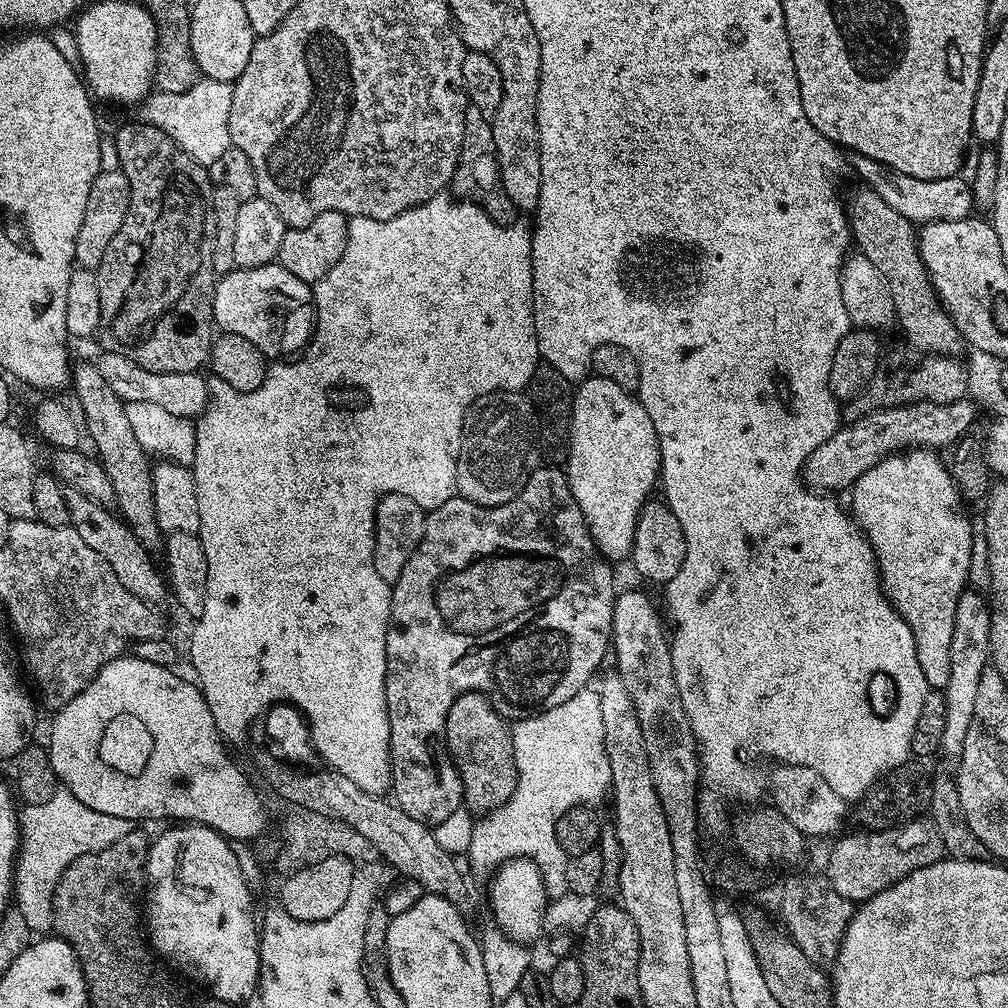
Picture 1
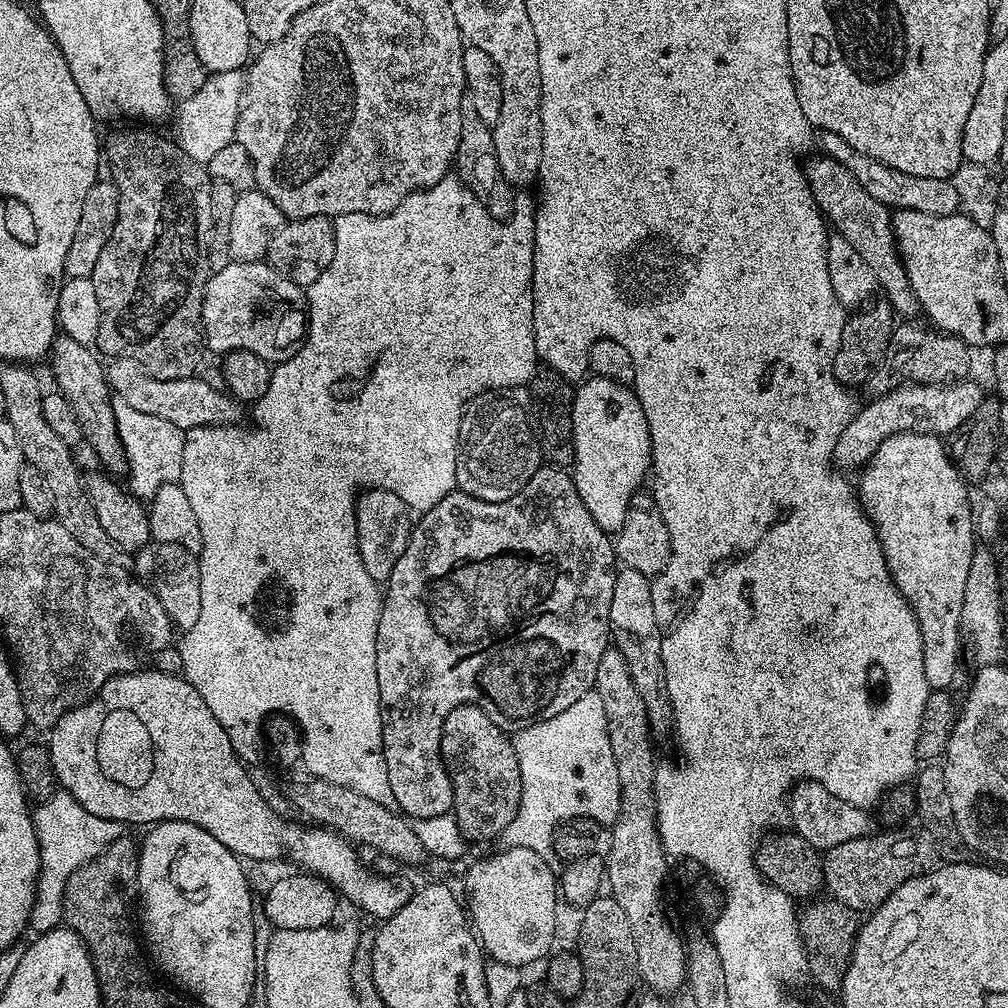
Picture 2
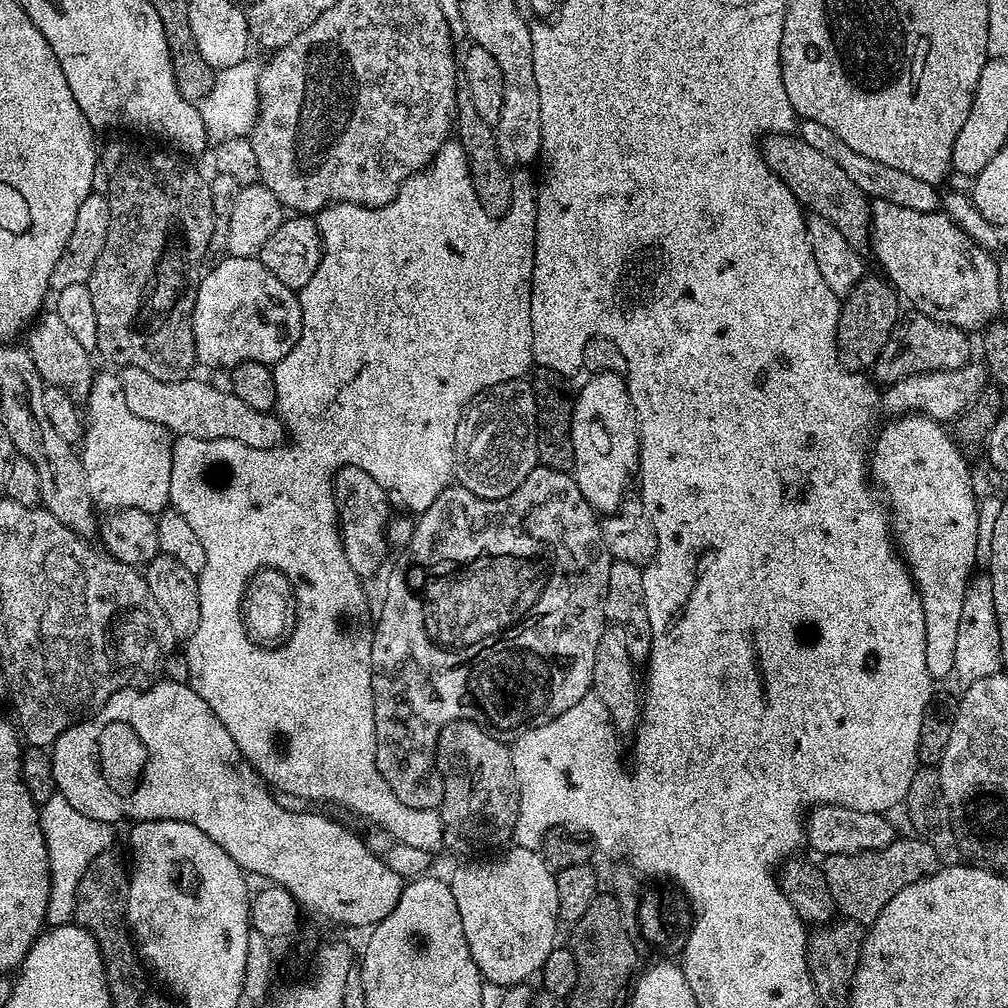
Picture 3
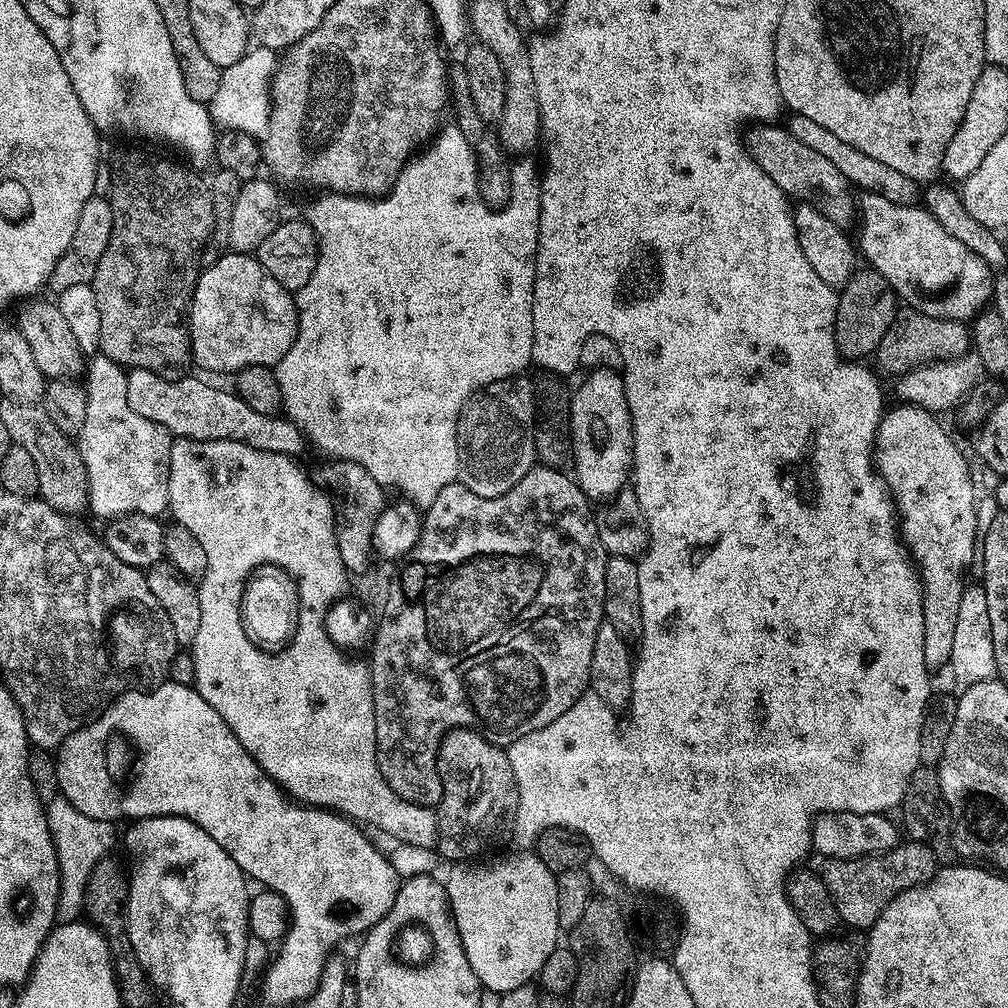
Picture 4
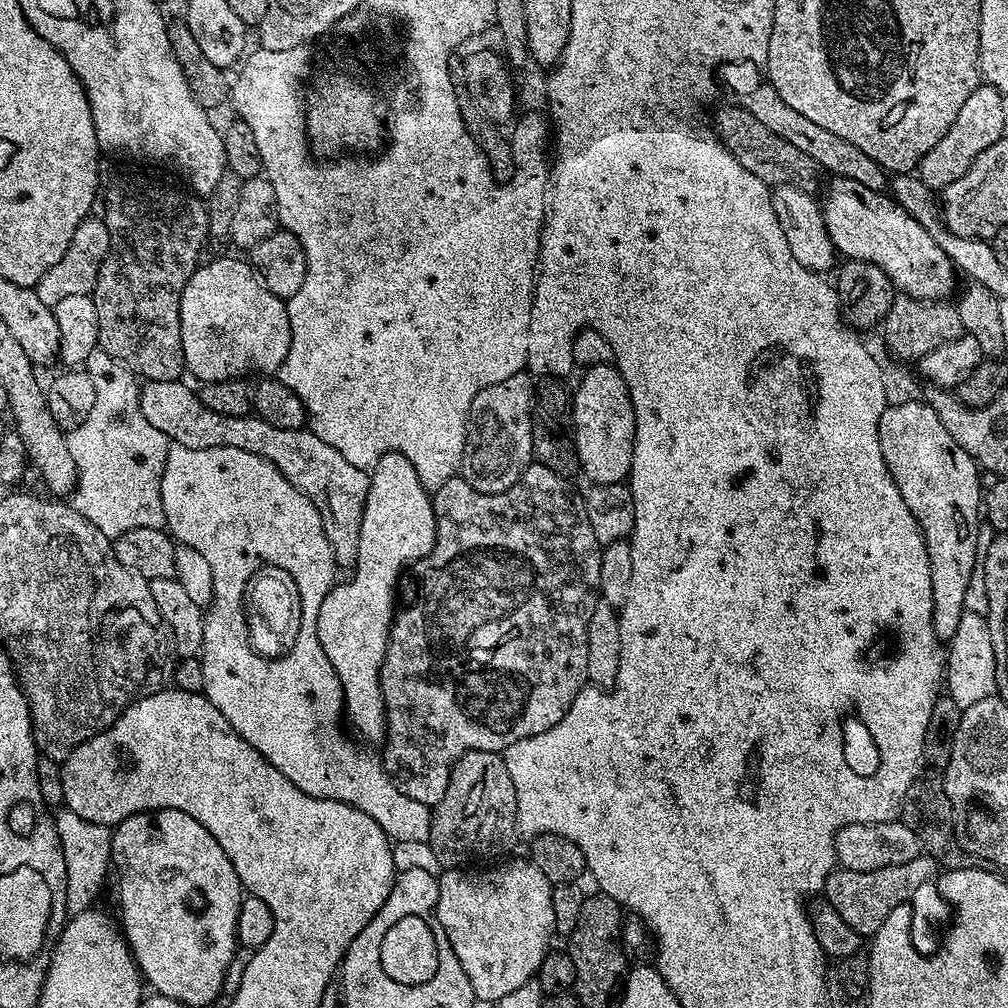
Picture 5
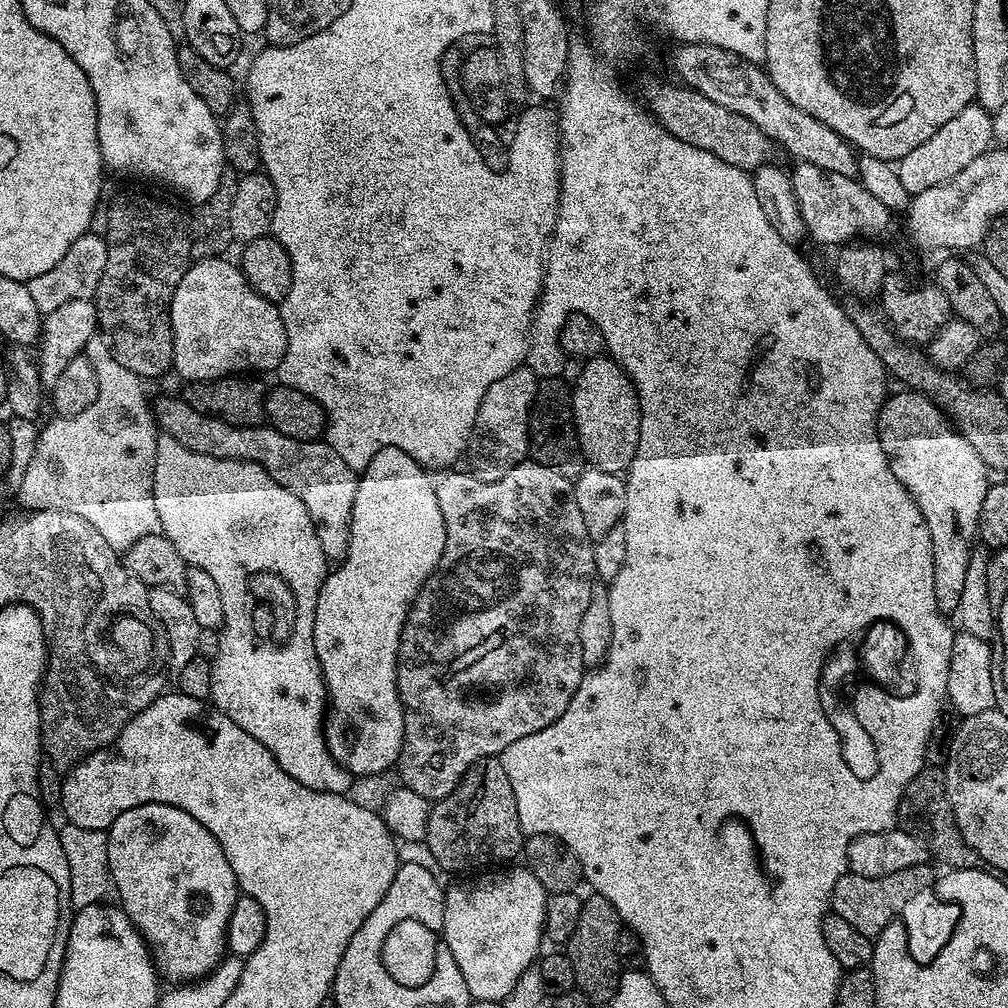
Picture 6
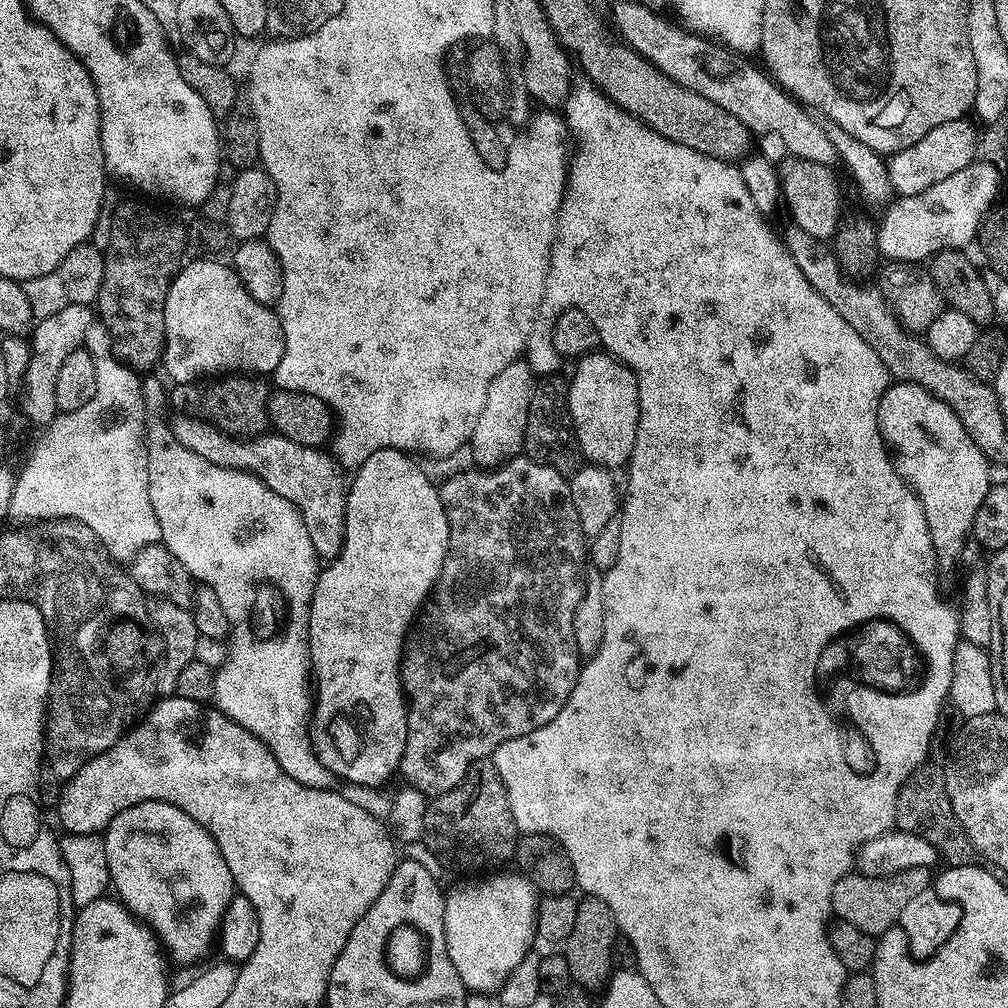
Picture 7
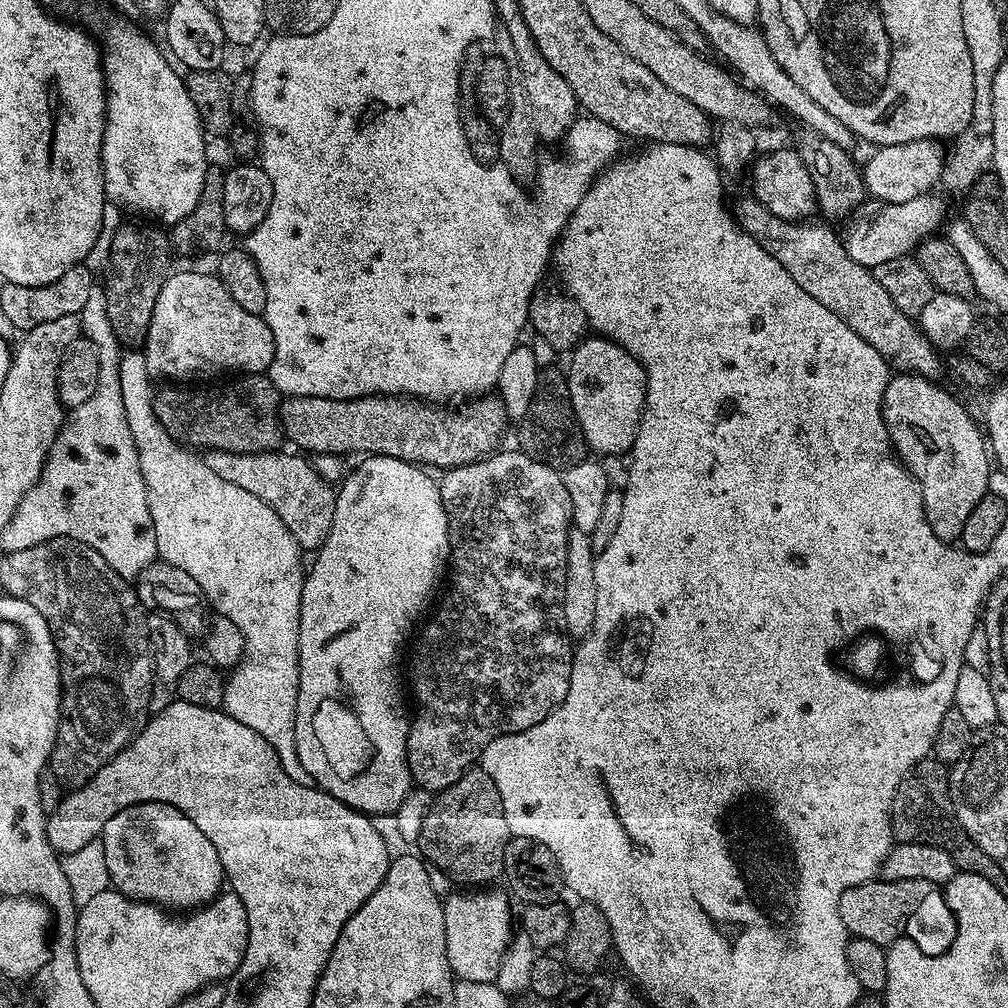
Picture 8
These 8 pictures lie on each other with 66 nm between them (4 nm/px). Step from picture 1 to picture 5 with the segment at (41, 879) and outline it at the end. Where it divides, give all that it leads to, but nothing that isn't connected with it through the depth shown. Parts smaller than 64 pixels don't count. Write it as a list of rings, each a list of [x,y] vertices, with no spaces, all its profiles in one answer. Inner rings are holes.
[[[67,810],[57,811],[54,819],[58,838],[62,842],[62,858],[66,858],[66,910],[69,917],[73,917],[97,903],[96,899],[108,880],[113,829],[106,824],[86,822],[86,818],[78,818],[78,814]]]

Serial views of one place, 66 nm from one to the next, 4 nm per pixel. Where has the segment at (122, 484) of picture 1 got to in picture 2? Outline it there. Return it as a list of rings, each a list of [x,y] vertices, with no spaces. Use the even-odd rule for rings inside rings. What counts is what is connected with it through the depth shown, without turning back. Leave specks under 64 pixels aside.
[[[60,334],[52,341],[52,376],[56,379],[55,387],[70,402],[74,410],[74,418],[78,418],[78,426],[82,426],[82,434],[92,452],[105,464],[109,473],[116,474],[125,467],[124,447],[118,434],[118,426],[114,418],[114,410],[110,403],[110,389],[105,365],[100,364],[101,357],[89,345],[74,342],[74,338]]]

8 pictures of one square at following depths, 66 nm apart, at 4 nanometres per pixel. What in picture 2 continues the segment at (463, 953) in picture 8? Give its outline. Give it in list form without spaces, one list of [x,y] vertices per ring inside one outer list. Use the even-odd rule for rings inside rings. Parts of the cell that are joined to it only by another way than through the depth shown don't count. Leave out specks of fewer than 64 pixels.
[[[514,850],[490,862],[476,866],[472,872],[464,872],[462,886],[470,891],[472,911],[469,919],[477,939],[485,953],[497,963],[526,968],[526,965],[541,961],[550,936],[558,931],[556,925],[556,900],[558,901],[557,875],[546,870],[546,866],[528,850]]]

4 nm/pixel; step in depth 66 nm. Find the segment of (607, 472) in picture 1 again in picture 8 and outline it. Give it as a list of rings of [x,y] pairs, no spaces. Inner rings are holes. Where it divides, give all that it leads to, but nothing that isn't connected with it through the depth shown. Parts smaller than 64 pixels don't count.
[[[585,338],[570,353],[572,365],[566,368],[570,402],[578,418],[584,440],[597,457],[631,453],[636,429],[644,413],[646,374],[636,357],[607,338]]]

